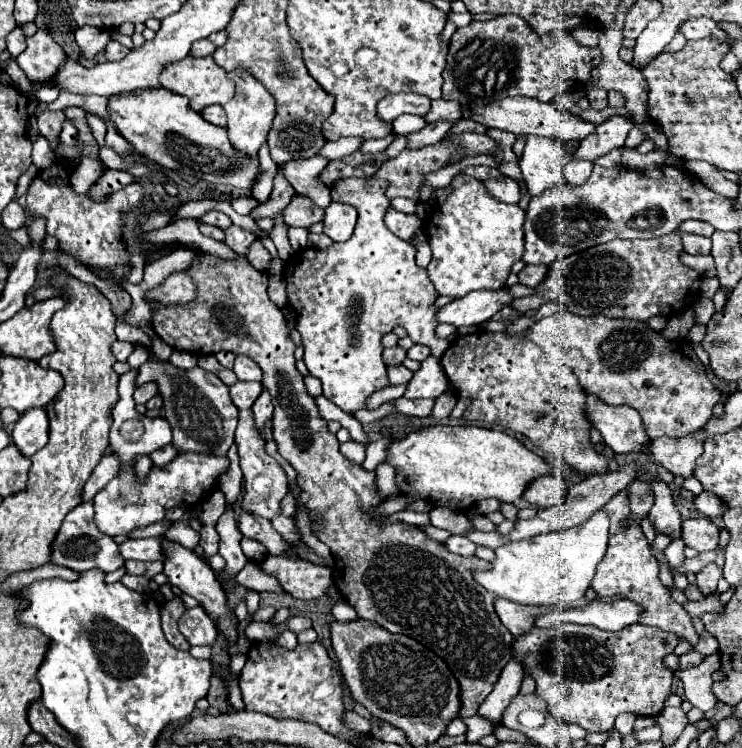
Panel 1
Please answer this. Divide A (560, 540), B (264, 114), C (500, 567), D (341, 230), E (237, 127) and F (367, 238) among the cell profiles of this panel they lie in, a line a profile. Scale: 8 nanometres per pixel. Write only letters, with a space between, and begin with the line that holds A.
A C
B E
D
F

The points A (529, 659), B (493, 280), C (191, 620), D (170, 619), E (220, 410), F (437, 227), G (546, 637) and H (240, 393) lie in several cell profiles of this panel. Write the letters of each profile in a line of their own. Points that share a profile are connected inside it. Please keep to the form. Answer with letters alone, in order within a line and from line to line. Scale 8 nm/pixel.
A G
B F
C
D
E
H

